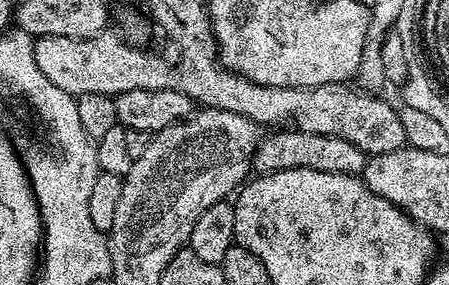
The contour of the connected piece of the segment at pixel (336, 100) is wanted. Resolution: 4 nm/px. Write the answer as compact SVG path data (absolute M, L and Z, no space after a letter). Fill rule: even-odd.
M108 29L104 30L101 35L95 35L89 39L41 35L32 44L34 61L38 65L38 69L42 69L42 77L46 77L46 81L50 81L50 85L58 85L58 89L70 93L73 97L86 93L102 93L115 97L130 89L146 89L147 91L170 89L186 93L191 97L193 104L199 105L201 108L226 109L230 113L238 113L242 117L254 121L264 129L295 129L306 133L337 135L350 141L350 145L358 145L358 149L362 149L369 156L390 153L405 146L400 112L396 107L392 108L386 100L379 99L381 97L379 94L357 89L355 86L353 86L354 88L348 87L352 85L344 83L327 83L321 87L258 85L234 71L225 69L219 62L213 61L208 67L208 59L195 53L181 58L182 61L177 67L171 67L162 56L155 55L152 51L144 51L148 49L141 49L139 46L129 43L119 34L116 35L111 35L111 30Z

